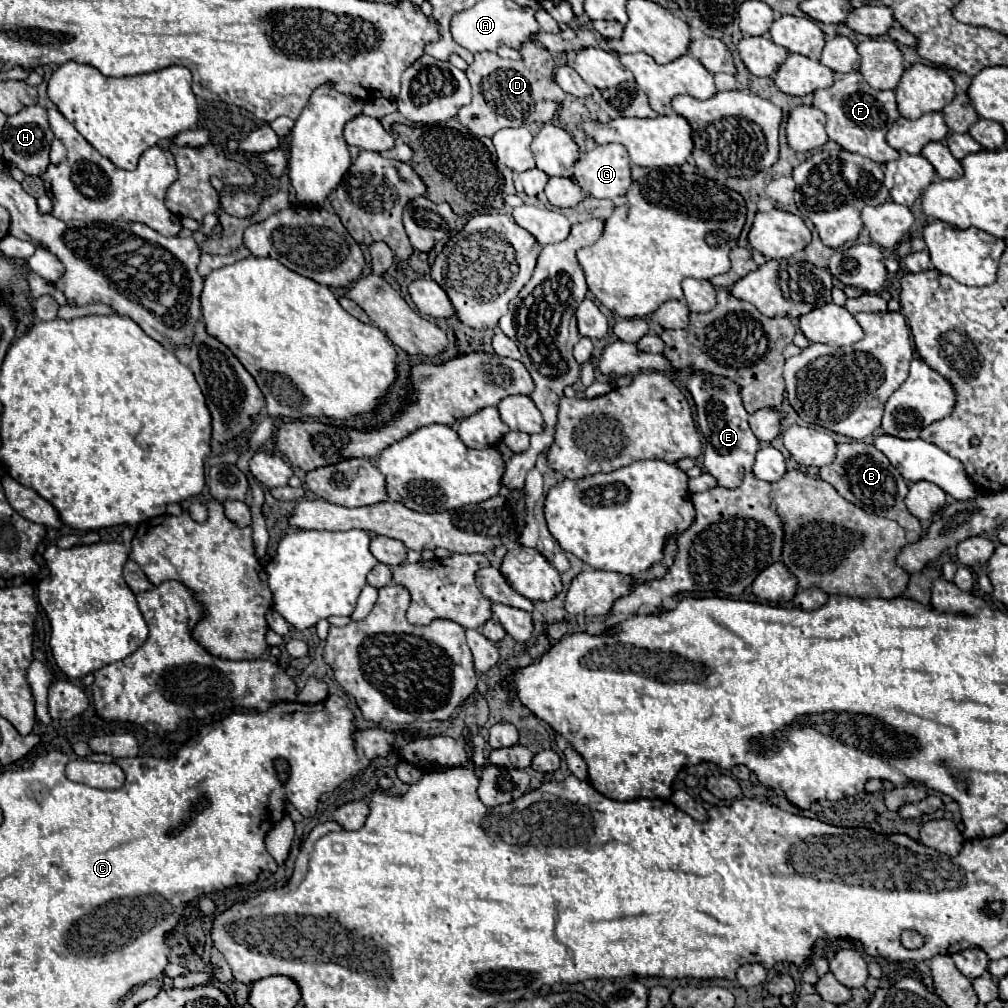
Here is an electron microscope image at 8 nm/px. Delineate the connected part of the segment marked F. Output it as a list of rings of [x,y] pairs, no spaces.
[[[835,72],[835,84],[825,90],[813,92],[813,106],[823,110],[827,114],[827,134],[831,140],[835,140],[841,148],[867,156],[879,164],[887,164],[895,158],[899,158],[899,152],[891,148],[885,140],[887,130],[901,118],[895,102],[893,90],[875,90],[867,86],[861,72]]]

